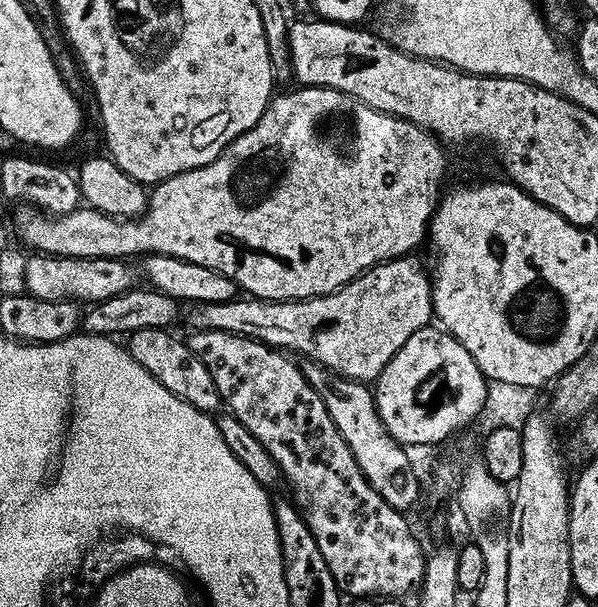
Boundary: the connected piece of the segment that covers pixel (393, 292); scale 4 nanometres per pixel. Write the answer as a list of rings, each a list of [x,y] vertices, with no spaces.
[[[409,263],[378,265],[371,275],[360,278],[348,289],[332,293],[329,297],[315,297],[311,301],[263,301],[259,297],[242,296],[240,300],[243,304],[257,305],[257,313],[261,313],[261,325],[257,325],[257,333],[249,333],[246,338],[261,341],[264,345],[290,354],[302,353],[303,356],[310,357],[310,362],[350,381],[375,383],[391,359],[395,359],[397,352],[405,346],[407,339],[411,339],[411,335],[421,329],[430,328],[435,321],[430,278],[425,278],[419,270],[405,264]]]

